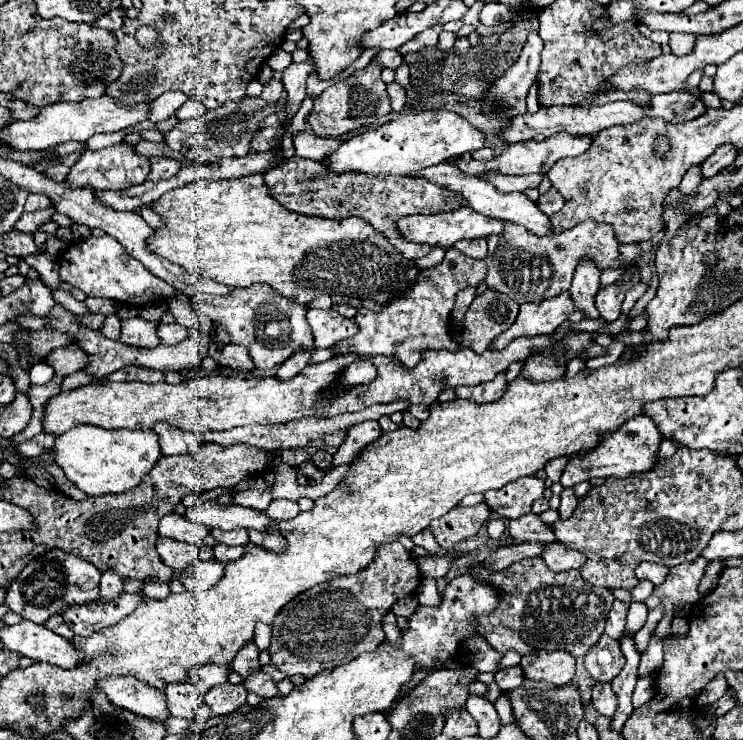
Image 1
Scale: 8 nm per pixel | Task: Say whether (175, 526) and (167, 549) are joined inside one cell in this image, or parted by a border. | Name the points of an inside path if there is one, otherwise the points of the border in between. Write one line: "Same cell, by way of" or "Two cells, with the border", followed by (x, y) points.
Two cells, with the border (159, 536), (167, 537), (168, 539), (173, 539), (174, 541), (191, 543), (192, 545), (197, 545), (198, 547)

